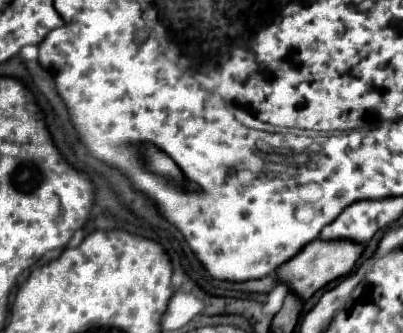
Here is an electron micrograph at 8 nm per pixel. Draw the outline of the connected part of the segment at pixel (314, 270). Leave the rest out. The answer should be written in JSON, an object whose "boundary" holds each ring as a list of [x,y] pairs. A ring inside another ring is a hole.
{"boundary":[[[316,238],[302,252],[298,252],[298,256],[294,260],[288,260],[278,270],[278,278],[302,300],[308,300],[316,290],[320,290],[328,282],[332,282],[340,276],[346,276],[354,268],[354,264],[362,256],[362,252],[364,252],[364,244],[358,244],[358,242],[350,242],[350,240],[342,240],[342,238],[338,238],[338,240]]]}

